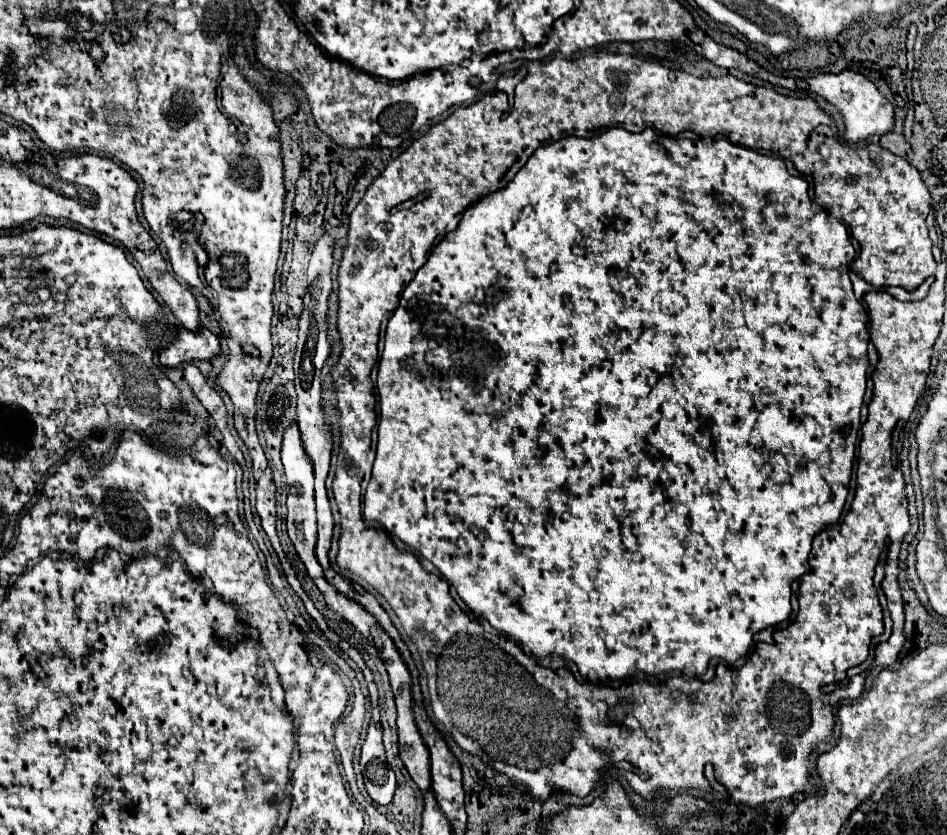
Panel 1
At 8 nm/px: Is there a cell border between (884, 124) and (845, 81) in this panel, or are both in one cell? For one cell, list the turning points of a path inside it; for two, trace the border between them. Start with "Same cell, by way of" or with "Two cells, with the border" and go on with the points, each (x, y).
Same cell, by way of (862, 112), (860, 98)

